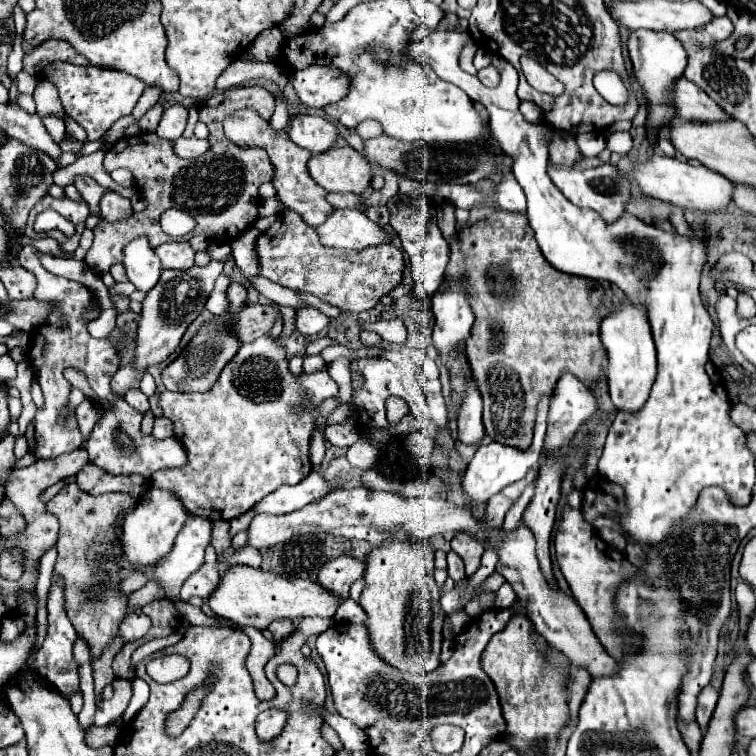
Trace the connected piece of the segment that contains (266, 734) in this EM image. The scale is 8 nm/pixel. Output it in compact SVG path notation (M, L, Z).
M268 709L262 711L256 719L256 735L262 741L272 741L274 737L278 737L286 725L286 713L280 709Z

